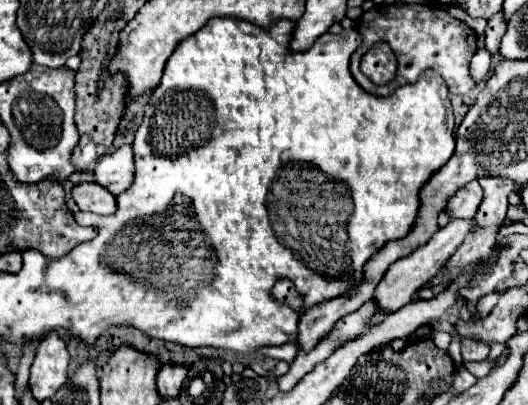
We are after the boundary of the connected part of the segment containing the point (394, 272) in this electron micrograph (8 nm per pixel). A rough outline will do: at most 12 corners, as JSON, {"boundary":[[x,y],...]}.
{"boundary":[[452,219],[390,265],[374,291],[382,313],[410,303],[472,233]]}

